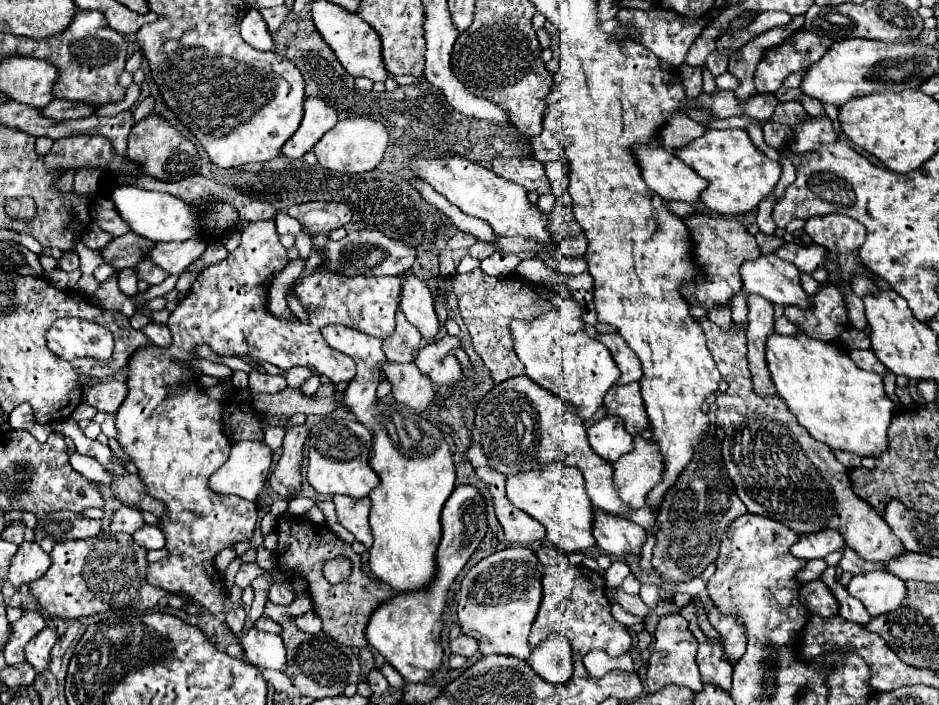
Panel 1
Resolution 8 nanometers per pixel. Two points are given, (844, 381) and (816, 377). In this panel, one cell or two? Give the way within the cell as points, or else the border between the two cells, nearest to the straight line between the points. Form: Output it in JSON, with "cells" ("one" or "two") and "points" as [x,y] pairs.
{"cells":"one","points":[[830,379]]}

